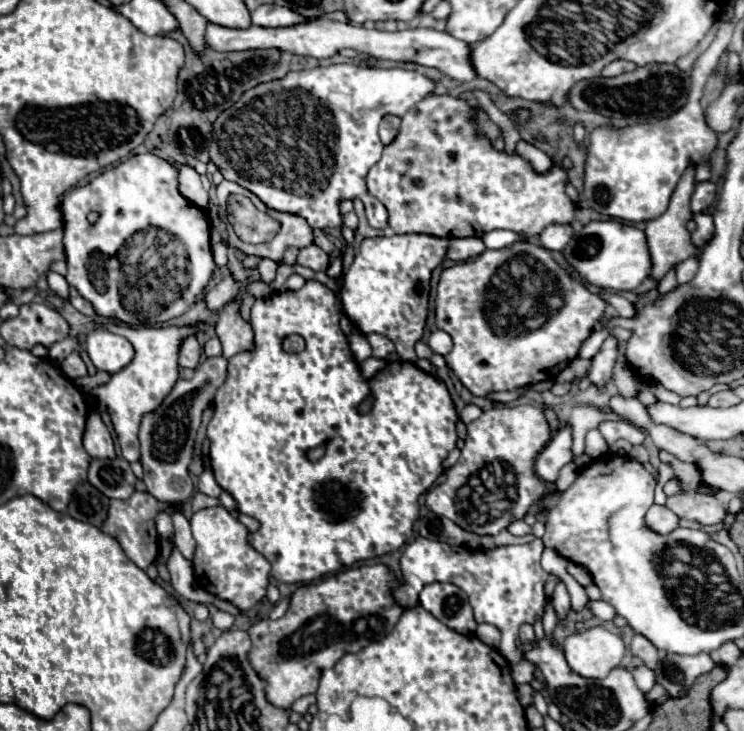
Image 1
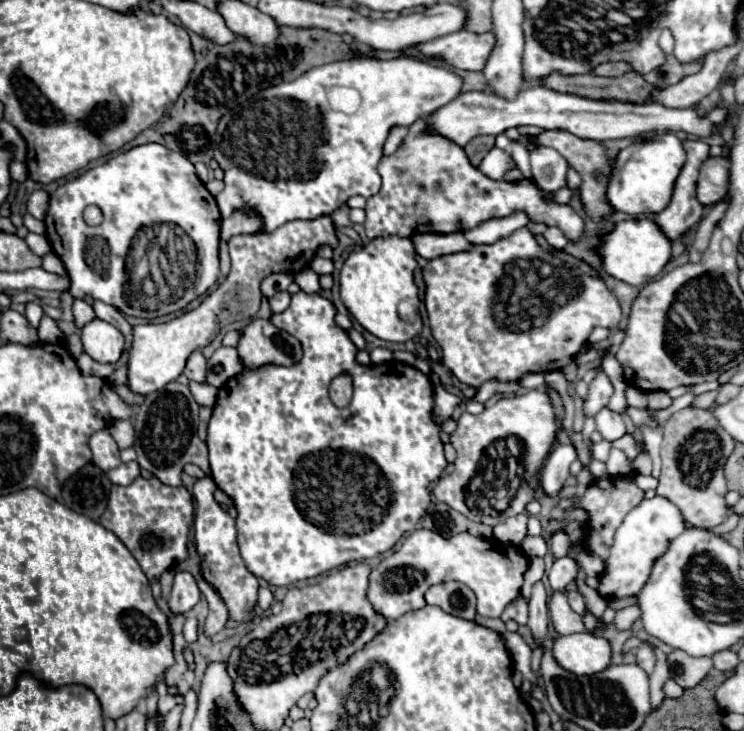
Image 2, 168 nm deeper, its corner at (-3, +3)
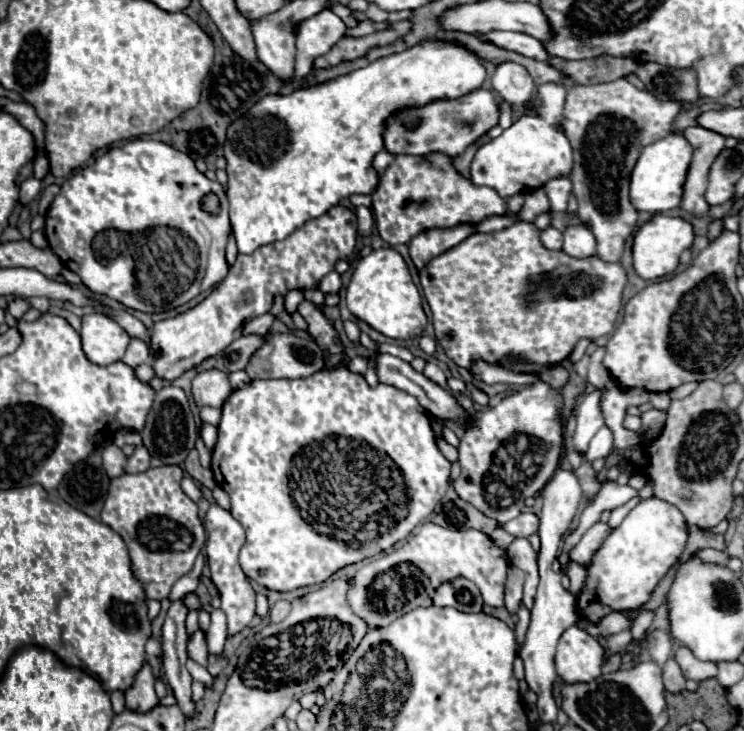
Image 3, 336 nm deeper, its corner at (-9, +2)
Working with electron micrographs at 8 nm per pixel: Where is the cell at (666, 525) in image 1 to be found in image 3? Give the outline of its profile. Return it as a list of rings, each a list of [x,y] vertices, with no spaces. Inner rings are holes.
[[[656,496],[642,500],[596,550],[584,590],[578,598],[578,614],[598,620],[614,610],[636,610],[648,602],[652,590],[682,556],[688,542],[688,526],[682,512]]]

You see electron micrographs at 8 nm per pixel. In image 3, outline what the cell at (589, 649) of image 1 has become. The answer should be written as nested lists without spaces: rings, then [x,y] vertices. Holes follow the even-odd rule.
[[[570,626],[560,636],[556,650],[556,672],[560,680],[568,684],[590,682],[602,674],[602,666],[604,648],[586,630]]]

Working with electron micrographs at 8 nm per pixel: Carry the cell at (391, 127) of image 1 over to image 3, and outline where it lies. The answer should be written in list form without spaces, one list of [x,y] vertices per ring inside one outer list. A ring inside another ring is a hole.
[[[382,150],[382,152],[378,152],[378,156],[374,158],[374,168],[376,168],[376,172],[378,174],[382,174],[392,162],[394,162],[394,154],[392,152],[388,152],[388,150]]]

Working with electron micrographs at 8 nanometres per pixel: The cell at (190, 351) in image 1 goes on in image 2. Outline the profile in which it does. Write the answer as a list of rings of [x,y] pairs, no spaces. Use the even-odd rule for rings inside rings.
[[[196,349],[188,363],[186,363],[186,369],[184,369],[184,375],[190,379],[190,381],[196,381],[196,383],[204,383],[206,379],[206,359],[202,355],[200,349]]]

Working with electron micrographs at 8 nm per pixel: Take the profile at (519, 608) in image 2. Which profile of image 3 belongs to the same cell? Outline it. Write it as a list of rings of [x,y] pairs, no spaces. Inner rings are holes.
[[[510,566],[508,580],[506,580],[506,610],[516,614],[522,602],[522,586],[524,586],[524,572],[516,566]]]

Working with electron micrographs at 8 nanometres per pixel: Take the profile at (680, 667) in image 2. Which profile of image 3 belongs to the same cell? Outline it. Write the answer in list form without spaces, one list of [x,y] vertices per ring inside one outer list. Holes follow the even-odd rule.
[[[680,646],[678,652],[676,652],[676,662],[680,664],[682,668],[682,674],[688,678],[688,680],[706,680],[706,678],[714,678],[718,668],[714,662],[702,662],[698,660],[686,646]]]

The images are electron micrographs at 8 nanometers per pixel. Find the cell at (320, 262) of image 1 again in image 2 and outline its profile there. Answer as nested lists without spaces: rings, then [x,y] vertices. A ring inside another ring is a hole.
[[[314,257],[314,261],[312,261],[312,271],[314,273],[318,273],[318,275],[330,275],[332,273],[332,261],[328,261],[328,259],[322,259],[322,257]]]

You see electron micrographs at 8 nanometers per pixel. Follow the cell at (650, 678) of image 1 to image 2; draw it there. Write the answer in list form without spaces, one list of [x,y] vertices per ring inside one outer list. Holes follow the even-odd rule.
[[[642,641],[642,645],[638,647],[636,661],[638,661],[638,665],[640,665],[646,673],[652,673],[654,663],[656,663],[656,655],[654,655],[654,649],[652,649],[652,645],[650,645],[648,641]]]

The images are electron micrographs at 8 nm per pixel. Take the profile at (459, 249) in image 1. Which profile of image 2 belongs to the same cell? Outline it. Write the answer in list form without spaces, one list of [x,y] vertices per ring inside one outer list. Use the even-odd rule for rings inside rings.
[[[460,231],[448,233],[448,235],[420,233],[420,235],[412,235],[412,243],[416,247],[416,253],[424,259],[434,259],[434,257],[448,255],[448,253],[468,251],[472,247]]]

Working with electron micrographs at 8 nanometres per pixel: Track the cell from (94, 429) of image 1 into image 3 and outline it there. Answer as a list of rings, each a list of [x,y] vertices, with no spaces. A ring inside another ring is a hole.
[[[106,442],[106,446],[102,448],[102,462],[104,462],[104,470],[110,478],[116,478],[120,474],[124,474],[124,466],[126,466],[126,456],[124,452],[112,444],[112,442]]]

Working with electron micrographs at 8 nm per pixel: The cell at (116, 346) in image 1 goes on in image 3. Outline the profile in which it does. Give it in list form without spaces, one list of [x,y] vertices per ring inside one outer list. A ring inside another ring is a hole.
[[[106,314],[82,316],[80,336],[86,358],[98,366],[118,362],[130,342],[126,330],[118,328],[118,324],[114,324],[114,320],[110,320]]]

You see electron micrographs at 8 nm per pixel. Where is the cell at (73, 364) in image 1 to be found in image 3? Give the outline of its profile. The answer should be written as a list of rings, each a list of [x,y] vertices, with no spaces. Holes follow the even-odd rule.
[[[132,338],[130,340],[130,346],[122,358],[124,364],[136,368],[138,364],[148,364],[150,362],[150,352],[148,352],[148,344],[140,338]]]

